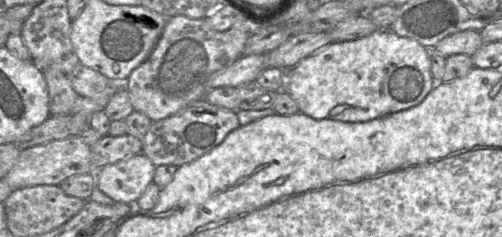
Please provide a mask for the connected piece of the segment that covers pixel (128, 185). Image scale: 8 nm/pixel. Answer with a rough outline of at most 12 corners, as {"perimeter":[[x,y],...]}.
{"perimeter":[[142,152],[96,172],[116,203],[135,205],[156,166]]}

